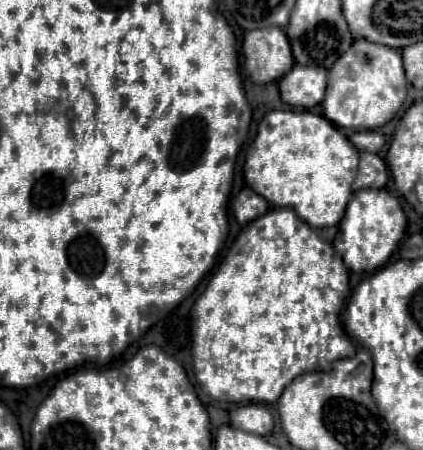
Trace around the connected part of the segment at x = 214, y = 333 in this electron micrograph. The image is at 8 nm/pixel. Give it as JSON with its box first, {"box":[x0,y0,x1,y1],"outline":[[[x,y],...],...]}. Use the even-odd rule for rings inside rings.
{"box":[191,209,355,404],"outline":[[[271,209],[267,211],[267,215],[257,217],[255,221],[251,221],[235,239],[235,243],[231,245],[227,257],[221,261],[217,273],[213,275],[213,279],[209,281],[207,289],[203,291],[203,295],[195,301],[193,311],[191,311],[191,325],[193,327],[192,342],[192,360],[193,371],[196,377],[195,391],[200,401],[205,404],[217,404],[220,401],[229,401],[229,403],[247,403],[247,401],[255,401],[255,403],[275,403],[281,397],[281,391],[301,373],[305,371],[329,371],[331,363],[337,359],[345,359],[345,357],[353,357],[355,355],[355,347],[349,341],[344,328],[339,323],[339,311],[345,303],[349,295],[349,271],[343,265],[343,259],[335,253],[335,249],[321,241],[319,235],[315,233],[315,229],[311,229],[305,221],[297,219],[293,209]]]}

